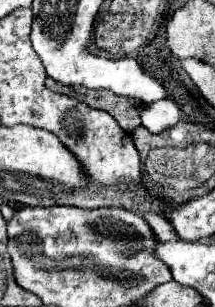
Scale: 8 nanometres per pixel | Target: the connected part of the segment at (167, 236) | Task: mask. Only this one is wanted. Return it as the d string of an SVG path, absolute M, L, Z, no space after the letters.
M142 212L142 216L144 216L144 220L148 222L148 226L154 230L154 234L156 234L162 242L176 242L176 240L180 240L178 234L174 232L174 228L172 228L162 216L152 214L152 212Z

